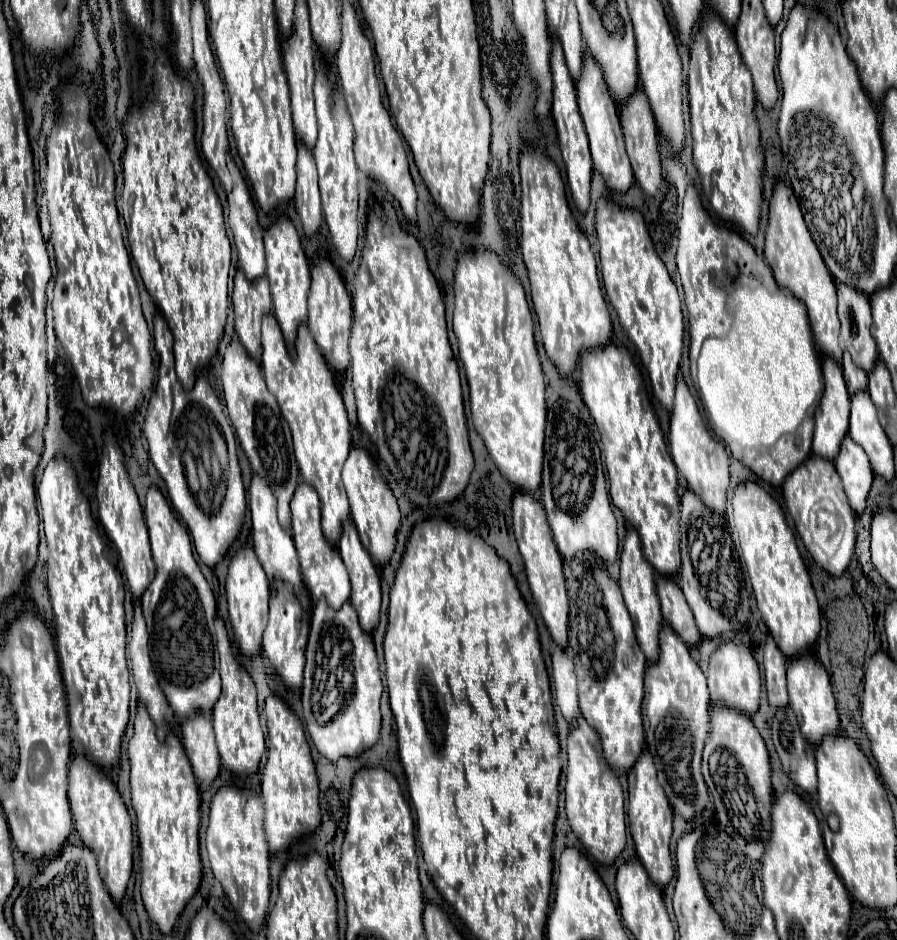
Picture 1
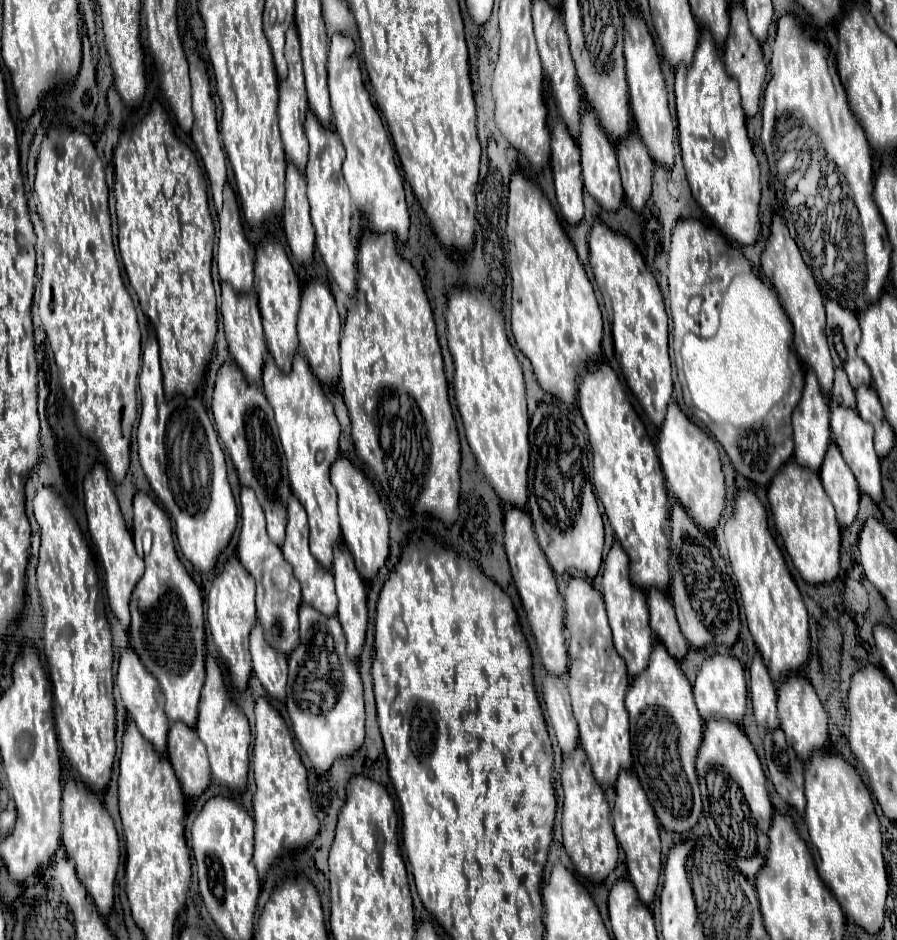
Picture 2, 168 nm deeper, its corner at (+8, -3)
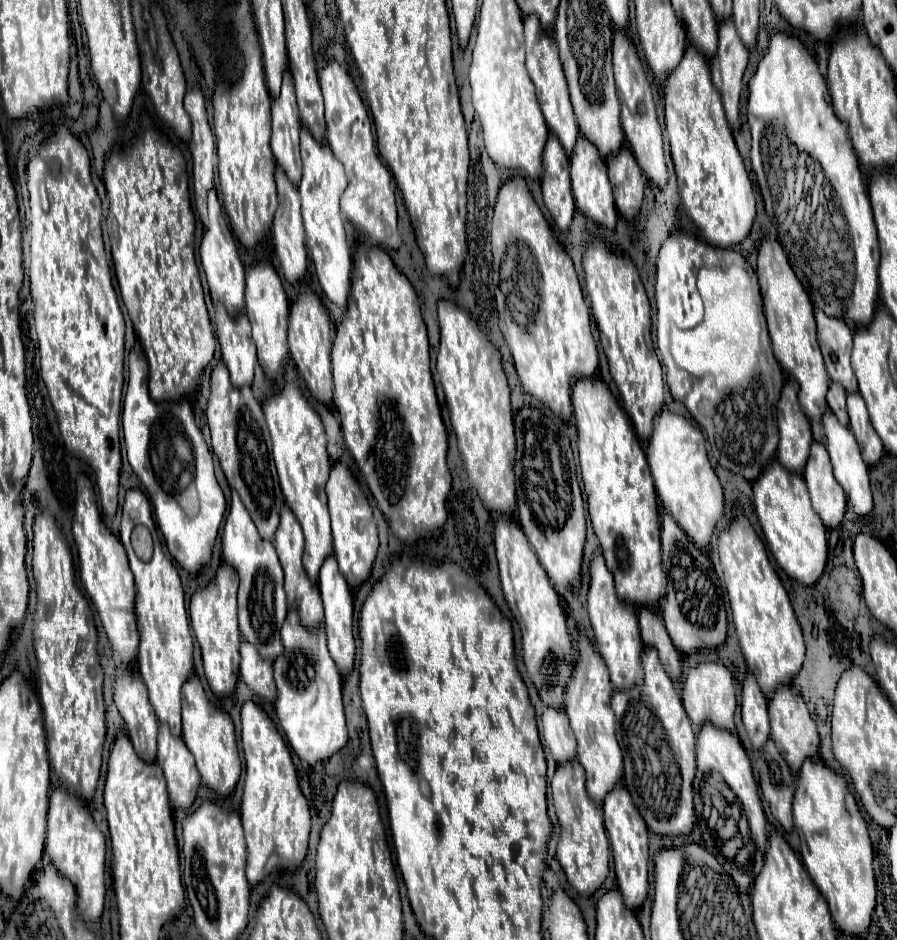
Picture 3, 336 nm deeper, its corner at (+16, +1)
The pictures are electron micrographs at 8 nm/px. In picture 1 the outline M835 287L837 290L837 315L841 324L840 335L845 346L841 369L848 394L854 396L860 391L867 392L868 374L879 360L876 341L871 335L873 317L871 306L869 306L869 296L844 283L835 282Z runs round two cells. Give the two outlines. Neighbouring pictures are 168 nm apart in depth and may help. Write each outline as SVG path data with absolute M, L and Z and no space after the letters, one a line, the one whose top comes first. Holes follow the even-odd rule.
M835 282L835 287L845 350L848 350L852 362L869 374L879 360L876 341L871 335L873 317L869 296L844 283Z
M845 350L843 354L841 369L849 395L854 396L854 394L860 391L867 392L868 374L865 373L861 367L856 366L855 363L852 362L848 350Z

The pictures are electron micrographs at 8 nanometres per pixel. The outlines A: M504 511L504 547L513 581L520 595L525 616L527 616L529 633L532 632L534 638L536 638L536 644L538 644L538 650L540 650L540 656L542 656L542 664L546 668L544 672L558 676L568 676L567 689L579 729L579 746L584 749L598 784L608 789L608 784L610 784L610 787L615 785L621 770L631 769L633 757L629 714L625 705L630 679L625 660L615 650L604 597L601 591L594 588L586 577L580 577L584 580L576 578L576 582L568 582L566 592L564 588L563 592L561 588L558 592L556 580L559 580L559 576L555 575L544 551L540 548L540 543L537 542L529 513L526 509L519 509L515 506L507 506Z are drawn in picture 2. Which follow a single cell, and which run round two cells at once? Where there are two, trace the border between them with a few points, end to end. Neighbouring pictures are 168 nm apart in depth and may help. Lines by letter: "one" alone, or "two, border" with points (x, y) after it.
A: two, border (563, 592), (561, 594), (561, 605), (564, 643), (568, 659), (568, 675)

